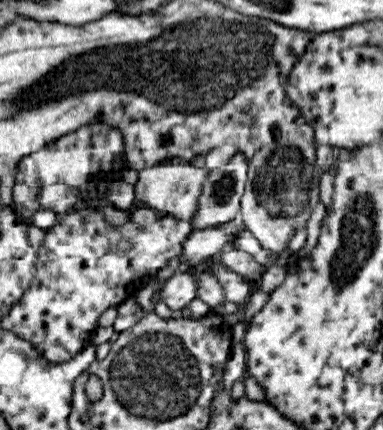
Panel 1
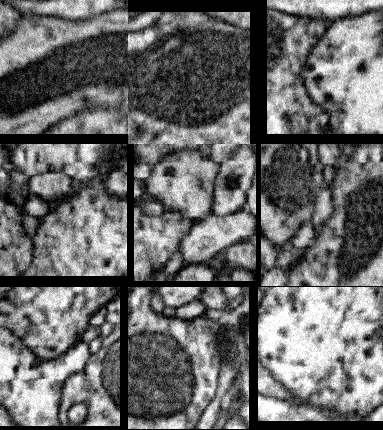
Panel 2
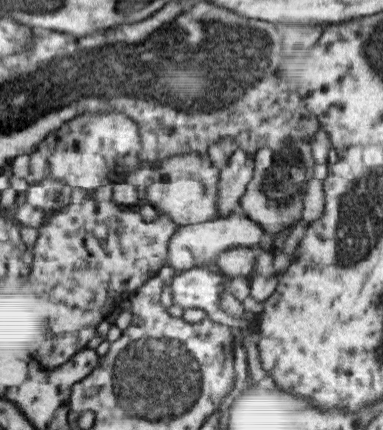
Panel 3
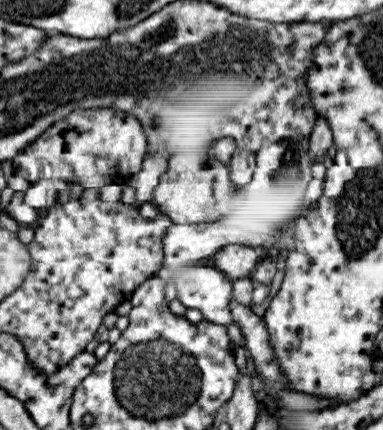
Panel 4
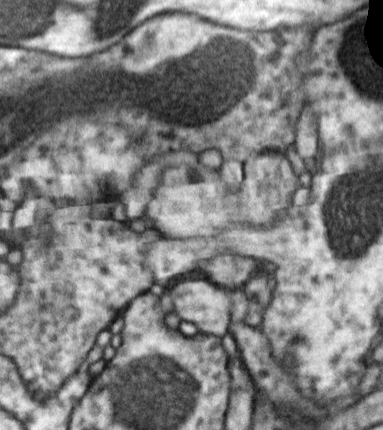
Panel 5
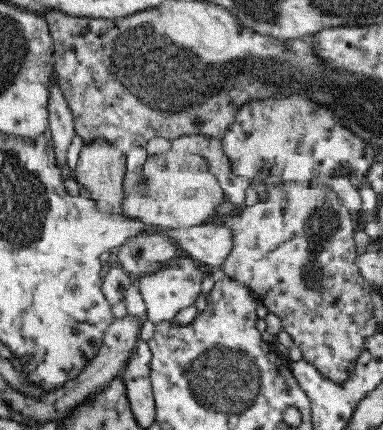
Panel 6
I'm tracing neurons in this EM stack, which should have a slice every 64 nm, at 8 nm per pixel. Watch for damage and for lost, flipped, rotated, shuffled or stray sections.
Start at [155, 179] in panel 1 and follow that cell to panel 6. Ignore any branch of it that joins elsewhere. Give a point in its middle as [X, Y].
[175, 190]

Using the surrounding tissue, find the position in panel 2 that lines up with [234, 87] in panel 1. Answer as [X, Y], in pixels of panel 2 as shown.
[229, 99]

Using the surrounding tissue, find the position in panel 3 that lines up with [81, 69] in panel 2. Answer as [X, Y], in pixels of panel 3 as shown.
[81, 79]

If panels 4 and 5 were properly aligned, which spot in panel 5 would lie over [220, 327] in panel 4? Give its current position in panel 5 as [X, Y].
[214, 339]

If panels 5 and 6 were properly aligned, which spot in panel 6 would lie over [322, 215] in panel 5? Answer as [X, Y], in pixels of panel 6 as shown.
[49, 207]

